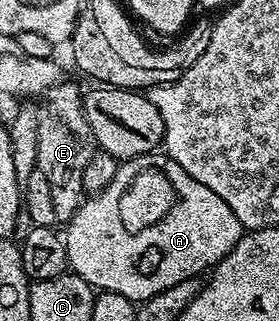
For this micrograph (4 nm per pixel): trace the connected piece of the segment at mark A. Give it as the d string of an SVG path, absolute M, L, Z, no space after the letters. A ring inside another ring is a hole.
M164 153L123 160L116 168L114 181L89 194L65 227L62 238L71 274L85 279L97 292L122 293L122 297L133 301L149 299L182 281L203 276L203 271L211 272L246 234L230 205L214 189L194 181L186 169L175 166Z

